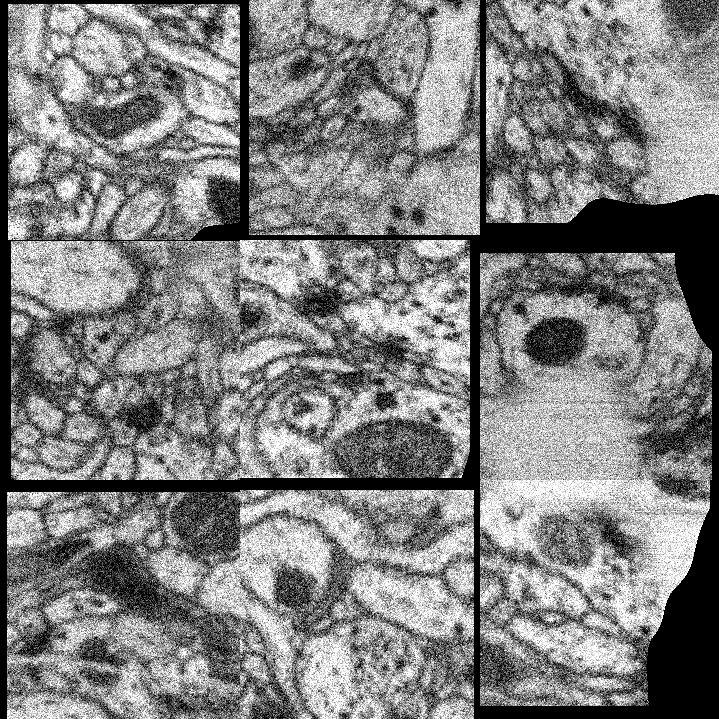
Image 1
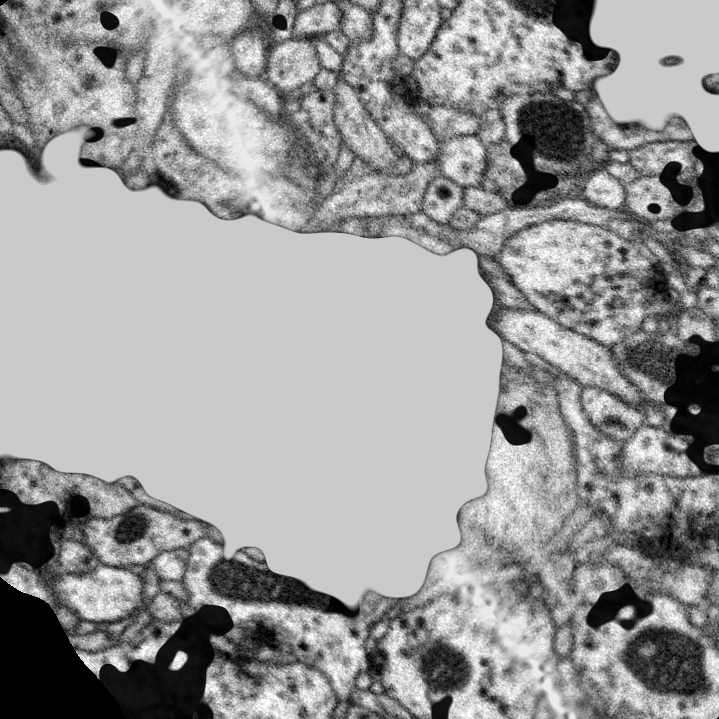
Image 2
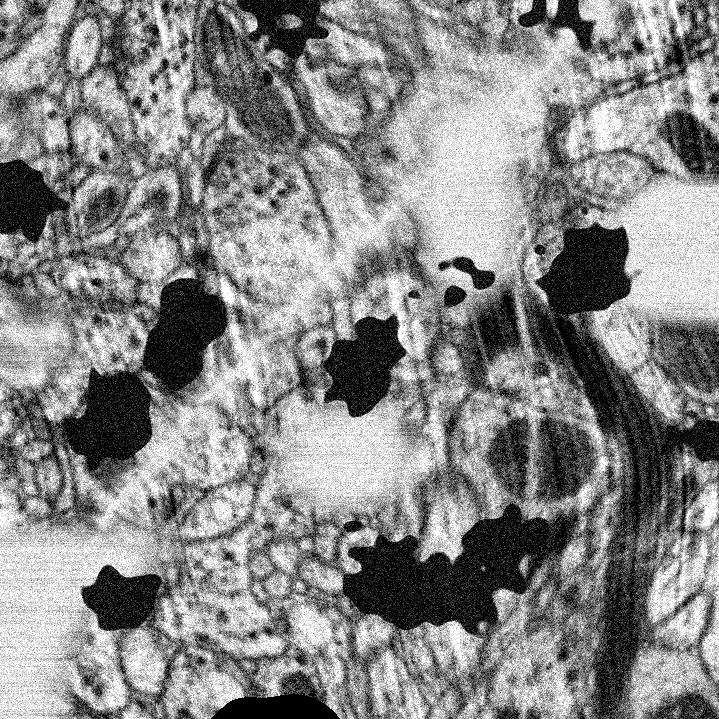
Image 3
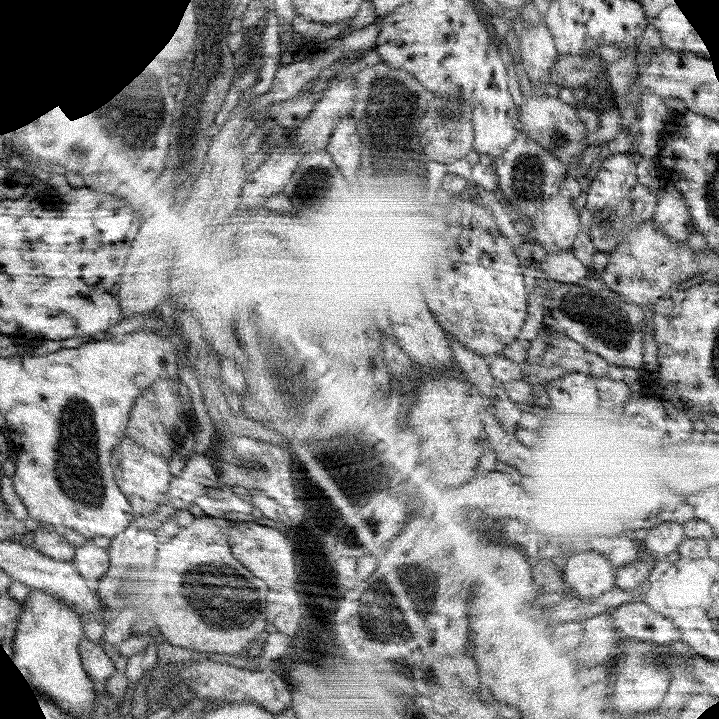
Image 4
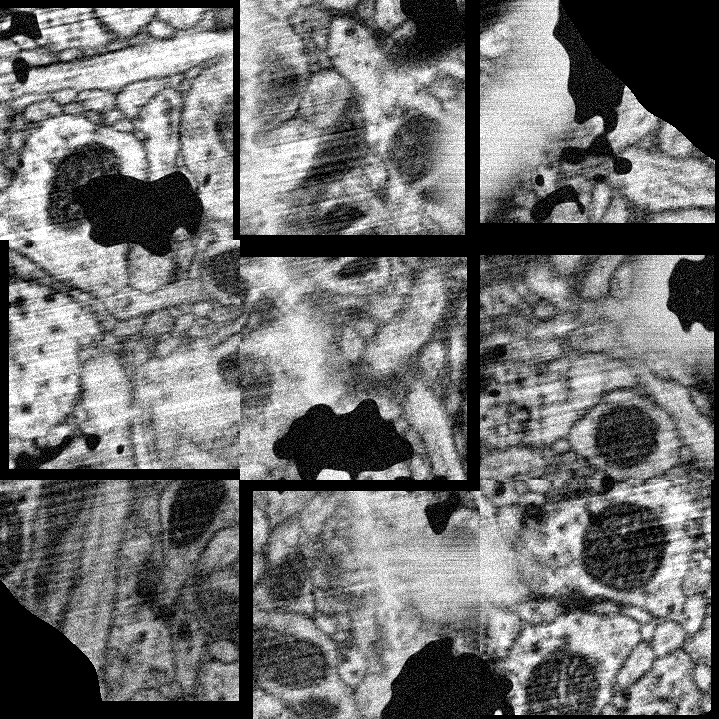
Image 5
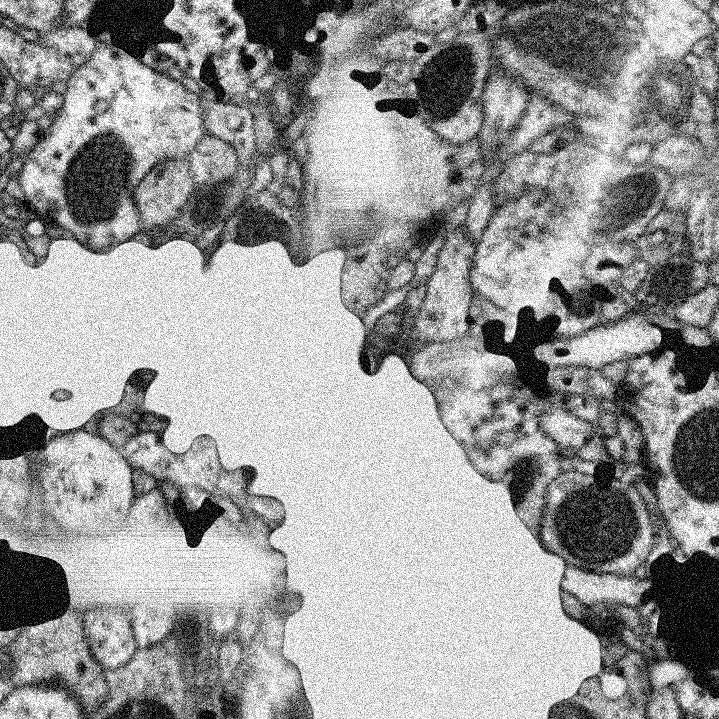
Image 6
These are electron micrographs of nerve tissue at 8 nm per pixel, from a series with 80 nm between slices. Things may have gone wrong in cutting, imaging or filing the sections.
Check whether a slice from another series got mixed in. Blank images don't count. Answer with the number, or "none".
none

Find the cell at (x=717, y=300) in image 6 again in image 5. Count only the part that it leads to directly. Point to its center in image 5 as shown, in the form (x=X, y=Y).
(x=504, y=626)

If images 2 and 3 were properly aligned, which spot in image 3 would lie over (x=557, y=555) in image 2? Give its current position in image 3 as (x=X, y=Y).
(x=476, y=41)

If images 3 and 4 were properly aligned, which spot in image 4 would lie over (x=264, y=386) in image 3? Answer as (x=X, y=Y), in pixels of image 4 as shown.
(x=575, y=398)

